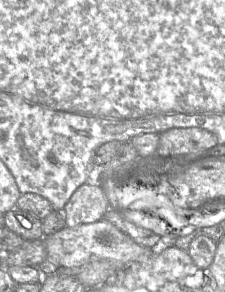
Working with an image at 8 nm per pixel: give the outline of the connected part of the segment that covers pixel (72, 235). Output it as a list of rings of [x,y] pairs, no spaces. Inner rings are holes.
[[[104,218],[93,222],[84,223],[75,227],[64,227],[42,238],[47,258],[59,267],[80,267],[90,261],[108,259],[117,263],[118,270],[137,261],[146,261],[153,252],[151,248],[141,246],[134,242],[128,235],[120,231]]]

